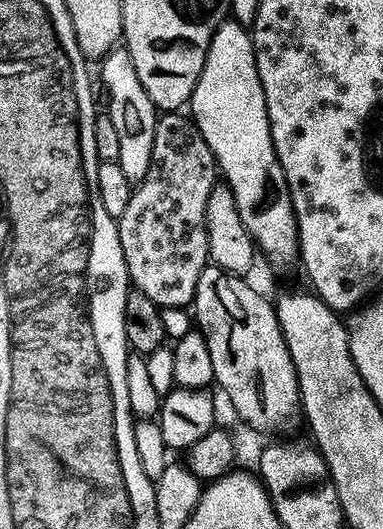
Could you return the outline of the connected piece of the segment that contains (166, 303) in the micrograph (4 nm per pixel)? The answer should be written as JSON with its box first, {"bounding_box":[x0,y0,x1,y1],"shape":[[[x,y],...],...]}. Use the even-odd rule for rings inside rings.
{"bounding_box":[117,110,218,309],"shape":[[[181,110],[158,115],[155,146],[151,150],[151,166],[147,166],[147,174],[134,187],[127,202],[127,210],[123,210],[123,214],[117,219],[117,233],[123,246],[130,285],[136,291],[147,294],[147,298],[151,298],[151,302],[155,302],[160,309],[188,309],[193,303],[200,272],[210,263],[207,198],[211,198],[211,190],[218,183],[217,160],[192,119]]]}

